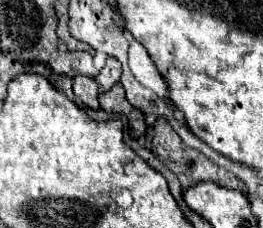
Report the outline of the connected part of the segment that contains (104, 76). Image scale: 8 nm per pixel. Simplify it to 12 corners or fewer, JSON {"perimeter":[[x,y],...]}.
{"perimeter":[[108,56],[96,80],[104,90],[120,80],[122,66]]}

